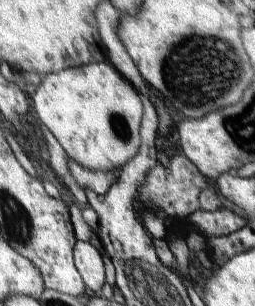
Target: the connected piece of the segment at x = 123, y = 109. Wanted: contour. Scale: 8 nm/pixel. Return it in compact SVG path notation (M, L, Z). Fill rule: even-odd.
M112 63L73 65L46 77L30 104L40 125L50 130L69 159L87 170L117 172L141 149L143 103L137 89Z

